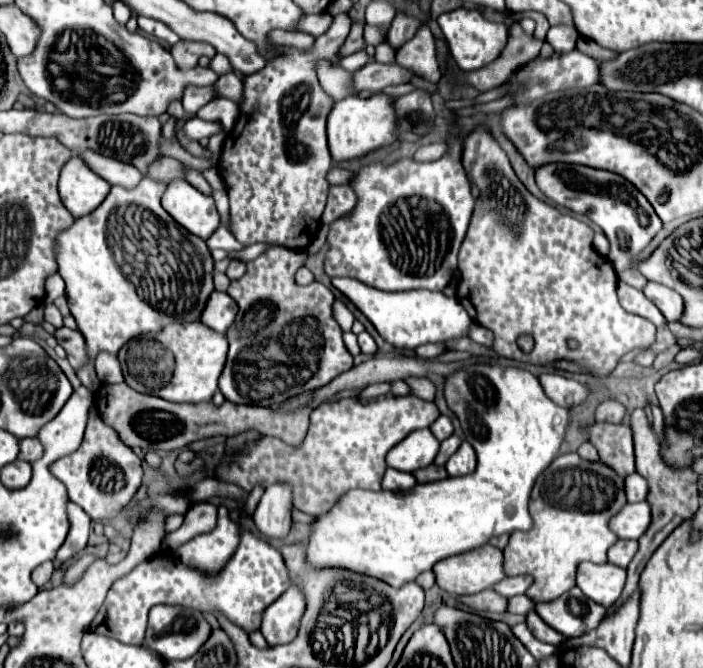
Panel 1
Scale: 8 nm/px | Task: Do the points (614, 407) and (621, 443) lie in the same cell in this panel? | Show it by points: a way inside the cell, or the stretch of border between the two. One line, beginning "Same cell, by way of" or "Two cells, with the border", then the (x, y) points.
Two cells, with the border (595, 420), (605, 421), (613, 424), (618, 424), (623, 421), (626, 421)

